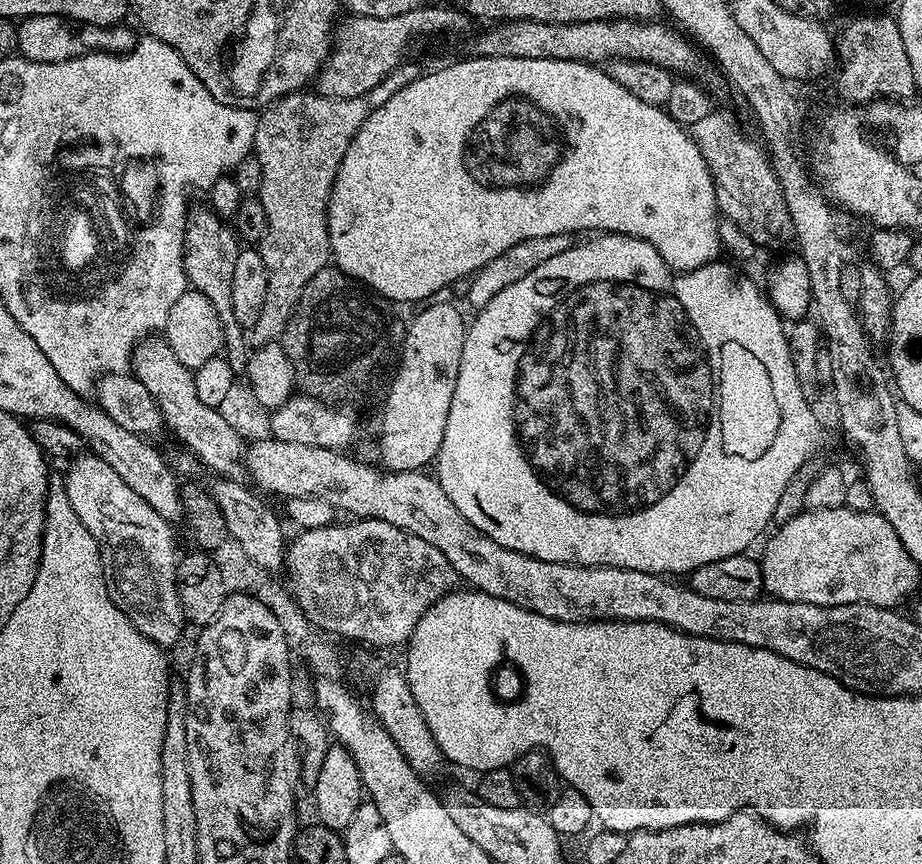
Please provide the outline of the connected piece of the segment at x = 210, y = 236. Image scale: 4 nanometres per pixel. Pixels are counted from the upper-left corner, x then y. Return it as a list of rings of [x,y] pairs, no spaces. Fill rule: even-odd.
[[[211,210],[205,212],[193,211],[188,217],[184,228],[184,273],[188,279],[191,291],[201,292],[214,306],[218,314],[218,322],[222,322],[224,334],[223,351],[230,366],[238,374],[248,371],[250,344],[246,339],[246,330],[234,318],[234,262],[242,247],[235,231],[221,217]],[[226,224],[226,225],[224,225]]]

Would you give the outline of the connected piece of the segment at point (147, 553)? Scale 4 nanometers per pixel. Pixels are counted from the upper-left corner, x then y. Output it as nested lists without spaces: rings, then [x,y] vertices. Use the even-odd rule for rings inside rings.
[[[81,454],[71,461],[68,468],[68,477],[62,481],[64,493],[70,498],[70,506],[74,506],[74,514],[82,518],[82,526],[94,534],[94,542],[98,542],[100,551],[100,565],[104,571],[104,581],[108,587],[110,598],[126,618],[150,642],[154,642],[159,648],[171,649],[171,644],[180,640],[186,628],[186,621],[179,602],[179,594],[176,589],[176,540],[172,537],[173,525],[158,514],[158,510],[150,507],[150,502],[138,498],[122,478],[118,478],[118,470],[114,466],[106,466],[102,458],[91,454]]]

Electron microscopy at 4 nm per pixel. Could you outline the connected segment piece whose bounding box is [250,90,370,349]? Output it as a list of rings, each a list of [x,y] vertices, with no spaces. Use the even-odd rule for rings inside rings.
[[[301,90],[283,96],[259,113],[254,155],[262,168],[258,197],[266,212],[266,230],[258,243],[258,251],[262,254],[262,262],[266,262],[268,285],[266,302],[262,302],[262,314],[258,314],[258,322],[254,322],[250,329],[253,349],[277,343],[283,337],[292,312],[302,298],[302,290],[306,290],[306,282],[310,282],[318,270],[329,267],[332,247],[328,237],[328,199],[338,166],[342,166],[342,158],[346,158],[346,150],[350,150],[354,134],[358,134],[362,122],[366,122],[370,111],[368,102],[362,96],[331,100],[329,96],[319,95],[315,91]]]

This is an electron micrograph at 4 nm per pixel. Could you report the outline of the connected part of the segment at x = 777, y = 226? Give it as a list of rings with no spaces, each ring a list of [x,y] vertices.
[[[720,110],[691,124],[690,135],[698,150],[702,150],[702,158],[706,158],[716,191],[716,207],[723,219],[734,221],[752,239],[753,245],[759,247],[761,244],[764,248],[776,248],[791,241],[793,232],[786,198],[765,149]]]

